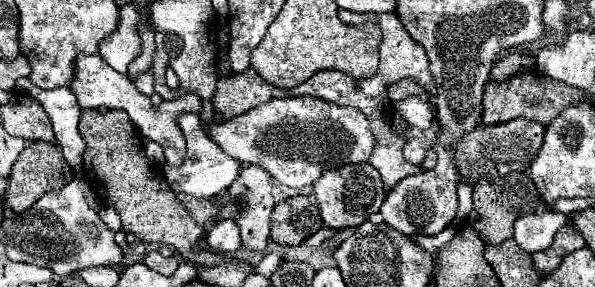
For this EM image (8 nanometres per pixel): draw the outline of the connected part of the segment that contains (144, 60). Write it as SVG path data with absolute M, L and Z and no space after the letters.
M146 23L140 25L140 37L142 37L142 53L128 67L130 81L136 81L136 77L140 77L142 73L146 73L152 67L152 59L154 59L154 51L156 51L154 33L152 33L152 29Z

